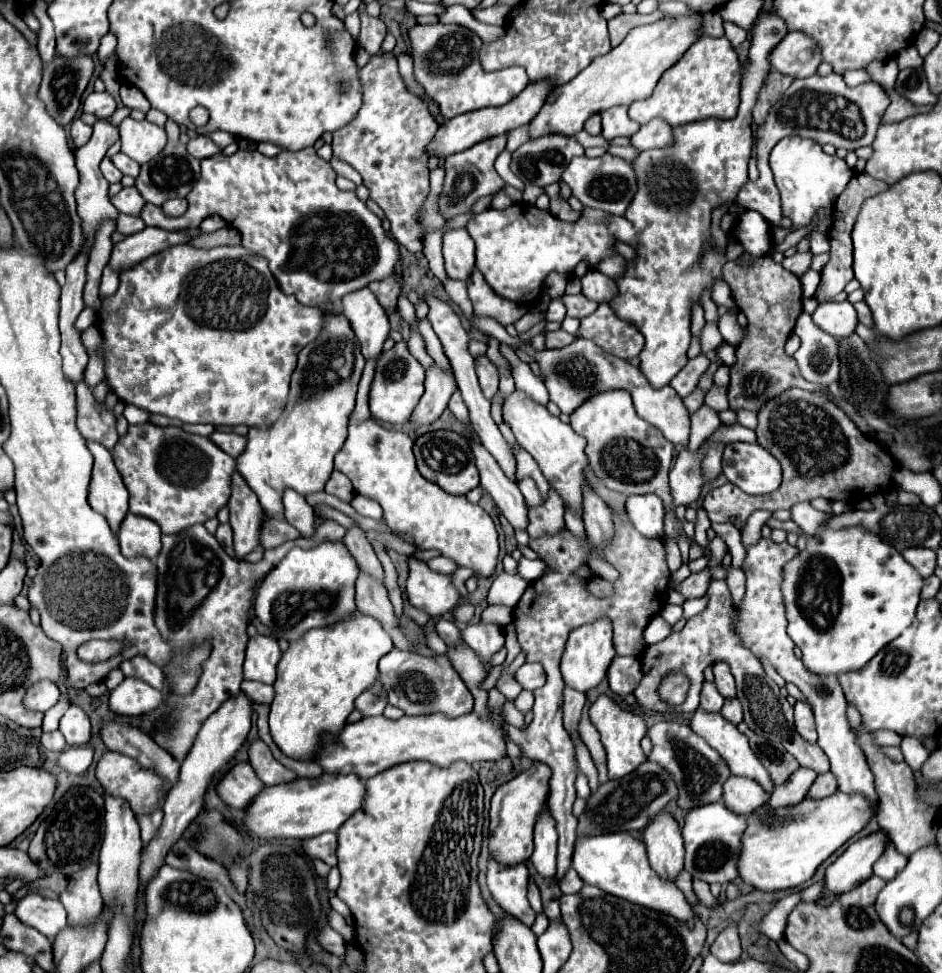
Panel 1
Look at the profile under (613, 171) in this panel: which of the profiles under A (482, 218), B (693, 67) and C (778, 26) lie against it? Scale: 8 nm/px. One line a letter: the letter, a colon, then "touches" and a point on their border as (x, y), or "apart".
A: touches (597, 209)
B: apart
C: touches (636, 187)

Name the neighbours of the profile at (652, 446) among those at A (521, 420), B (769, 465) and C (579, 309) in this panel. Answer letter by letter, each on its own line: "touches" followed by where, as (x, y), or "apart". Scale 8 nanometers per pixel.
A: touches (583, 438)
B: apart
C: apart

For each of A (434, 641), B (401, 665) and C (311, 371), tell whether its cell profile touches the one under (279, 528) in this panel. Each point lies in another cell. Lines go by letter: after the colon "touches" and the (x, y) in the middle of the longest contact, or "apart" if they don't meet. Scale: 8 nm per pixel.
A: apart
B: apart
C: touches (276, 518)

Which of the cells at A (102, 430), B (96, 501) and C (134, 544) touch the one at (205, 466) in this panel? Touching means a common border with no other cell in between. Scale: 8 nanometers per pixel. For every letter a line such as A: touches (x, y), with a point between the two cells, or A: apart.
A: touches (115, 443)
B: touches (122, 479)
C: touches (150, 519)

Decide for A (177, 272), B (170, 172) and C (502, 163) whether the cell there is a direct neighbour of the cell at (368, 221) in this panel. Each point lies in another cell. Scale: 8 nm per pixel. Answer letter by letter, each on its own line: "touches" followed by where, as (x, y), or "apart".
A: touches (276, 280)
B: touches (197, 180)
C: apart

